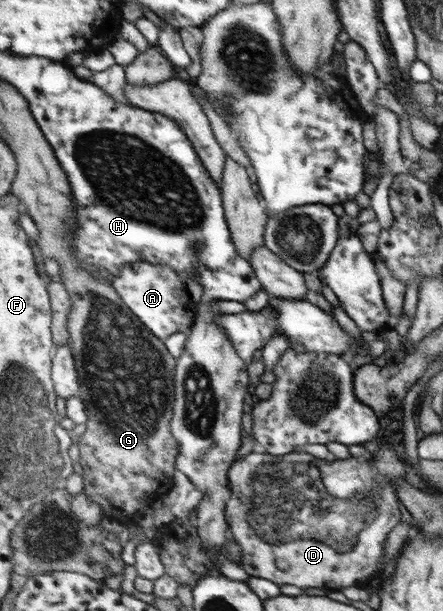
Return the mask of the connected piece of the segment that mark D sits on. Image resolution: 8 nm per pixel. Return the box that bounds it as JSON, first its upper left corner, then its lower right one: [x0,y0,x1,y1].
[226,438,405,587]

